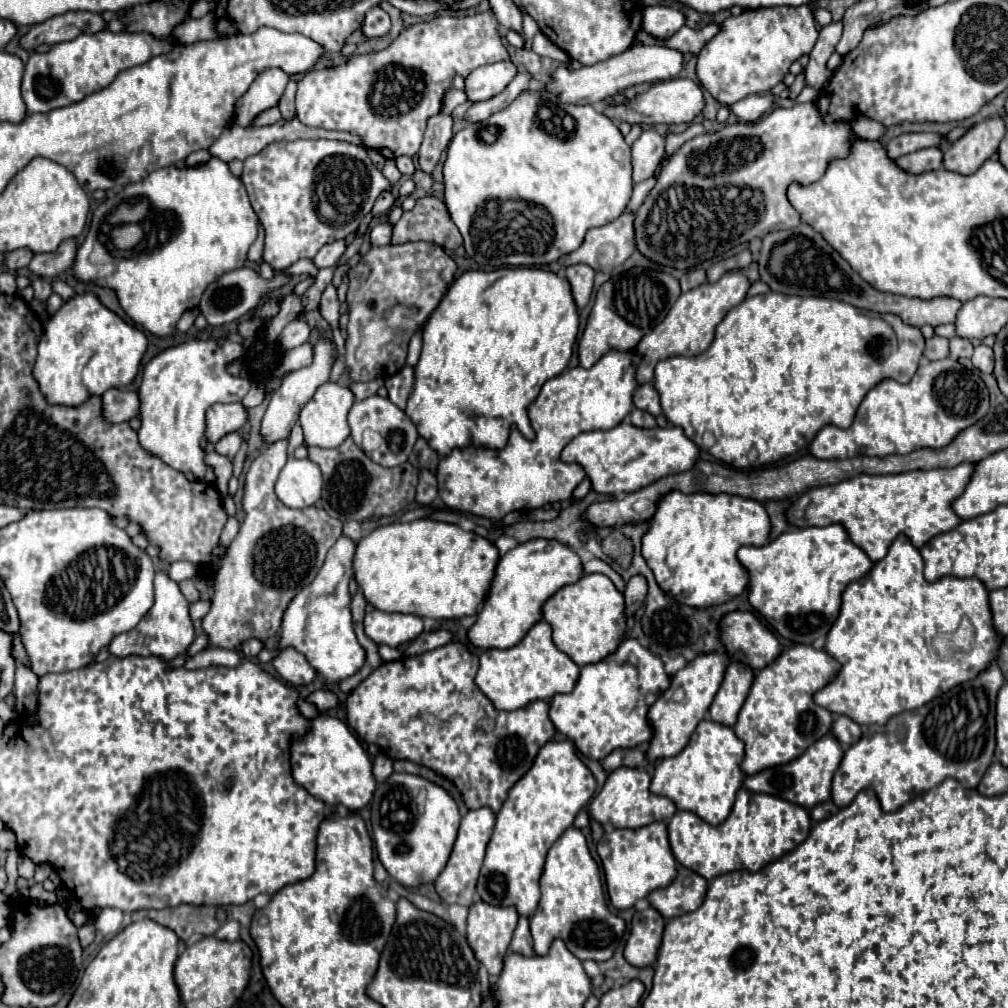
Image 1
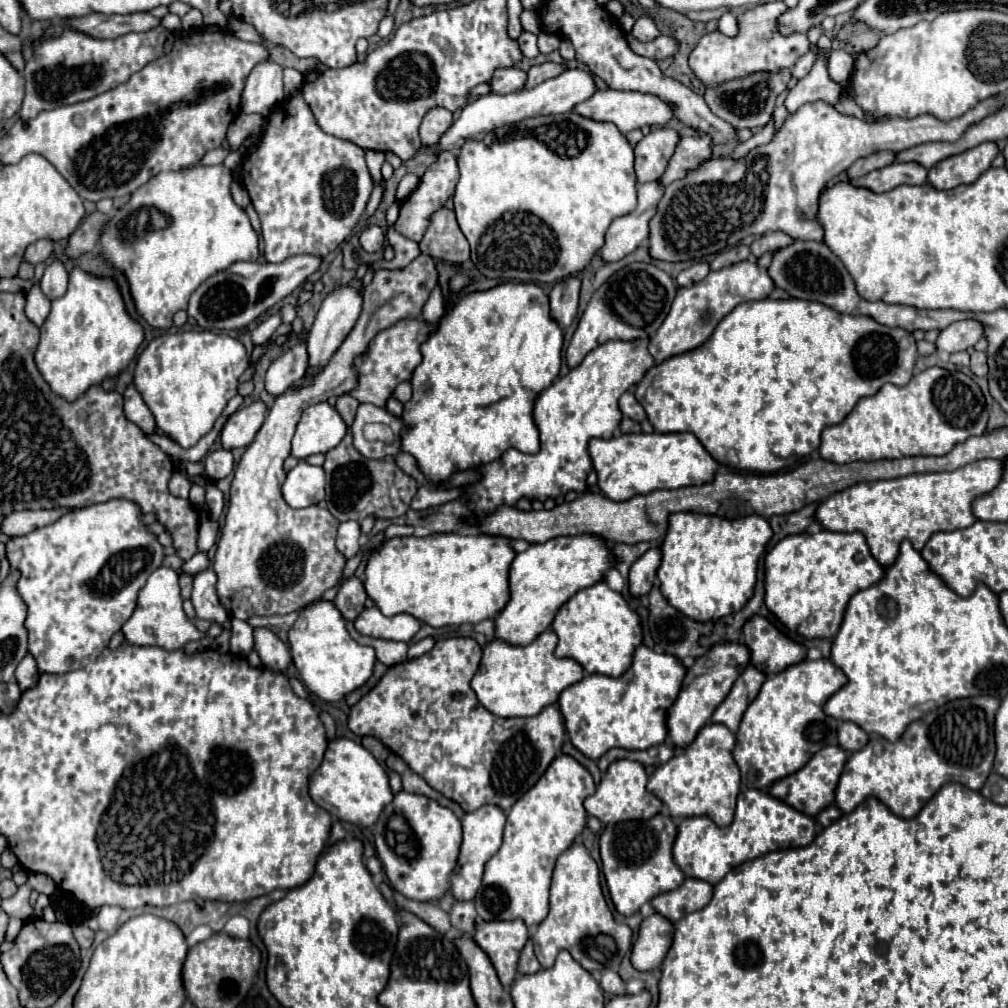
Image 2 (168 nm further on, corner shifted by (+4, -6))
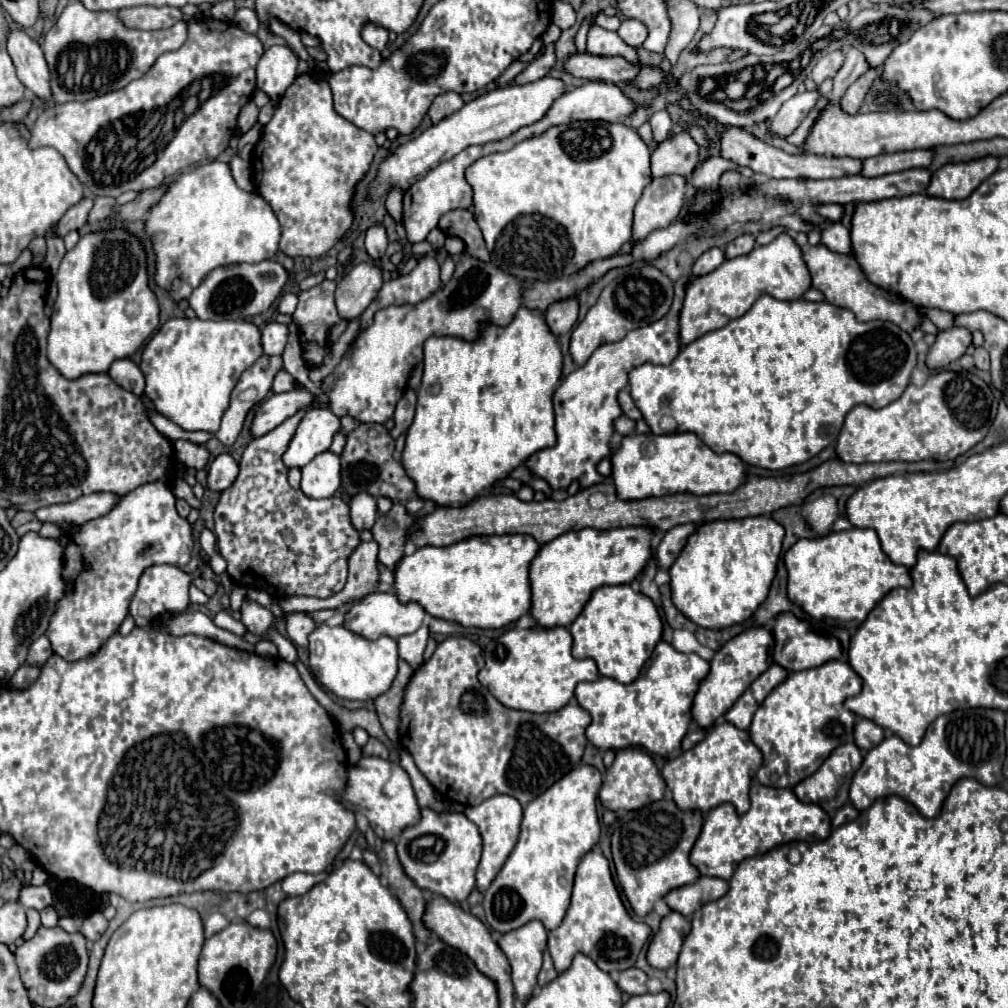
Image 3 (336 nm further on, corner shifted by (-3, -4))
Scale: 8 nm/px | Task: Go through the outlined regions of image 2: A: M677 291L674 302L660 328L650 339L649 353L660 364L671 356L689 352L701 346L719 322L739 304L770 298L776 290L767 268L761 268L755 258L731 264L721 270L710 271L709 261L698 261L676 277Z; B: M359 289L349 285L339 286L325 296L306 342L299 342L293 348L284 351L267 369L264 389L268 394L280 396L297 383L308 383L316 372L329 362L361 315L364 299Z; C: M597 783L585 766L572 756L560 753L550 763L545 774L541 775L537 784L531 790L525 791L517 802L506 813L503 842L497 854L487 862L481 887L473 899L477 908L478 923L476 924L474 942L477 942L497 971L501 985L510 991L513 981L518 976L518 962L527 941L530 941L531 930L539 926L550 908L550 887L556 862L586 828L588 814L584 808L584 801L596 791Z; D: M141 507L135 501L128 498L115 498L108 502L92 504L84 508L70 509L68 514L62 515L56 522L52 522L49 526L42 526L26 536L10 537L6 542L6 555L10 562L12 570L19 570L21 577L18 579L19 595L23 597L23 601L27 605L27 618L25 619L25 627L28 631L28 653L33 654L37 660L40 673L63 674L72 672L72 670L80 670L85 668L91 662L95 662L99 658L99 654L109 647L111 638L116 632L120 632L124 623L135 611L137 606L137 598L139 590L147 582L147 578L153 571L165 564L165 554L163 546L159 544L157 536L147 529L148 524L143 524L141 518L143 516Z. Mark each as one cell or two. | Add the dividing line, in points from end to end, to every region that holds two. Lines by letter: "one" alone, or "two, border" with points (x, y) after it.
A: two, border (709, 270), (704, 278), (695, 283), (688, 286), (677, 286)
B: two, border (306, 342), (308, 359), (306, 373), (301, 382)
C: two, border (478, 920), (512, 920), (519, 918), (530, 930)
D: one

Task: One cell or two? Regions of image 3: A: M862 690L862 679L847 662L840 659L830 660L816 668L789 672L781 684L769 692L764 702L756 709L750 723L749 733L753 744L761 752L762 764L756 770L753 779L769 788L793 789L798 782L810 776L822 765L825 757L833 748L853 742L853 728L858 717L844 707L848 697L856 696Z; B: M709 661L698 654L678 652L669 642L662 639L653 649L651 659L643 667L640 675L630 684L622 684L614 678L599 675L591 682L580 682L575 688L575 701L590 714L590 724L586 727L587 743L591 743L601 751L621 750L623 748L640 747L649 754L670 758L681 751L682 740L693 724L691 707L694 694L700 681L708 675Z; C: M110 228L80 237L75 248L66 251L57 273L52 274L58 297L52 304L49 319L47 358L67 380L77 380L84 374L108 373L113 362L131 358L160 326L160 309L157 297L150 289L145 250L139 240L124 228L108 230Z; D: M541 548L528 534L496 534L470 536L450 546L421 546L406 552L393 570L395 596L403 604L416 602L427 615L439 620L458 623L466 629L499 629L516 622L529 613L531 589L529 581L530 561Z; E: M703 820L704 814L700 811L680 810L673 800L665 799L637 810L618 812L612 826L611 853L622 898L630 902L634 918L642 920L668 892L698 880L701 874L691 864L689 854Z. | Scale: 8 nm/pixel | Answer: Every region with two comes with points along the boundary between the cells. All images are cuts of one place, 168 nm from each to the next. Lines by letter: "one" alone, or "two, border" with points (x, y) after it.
A: one
B: one
C: one
D: one
E: one

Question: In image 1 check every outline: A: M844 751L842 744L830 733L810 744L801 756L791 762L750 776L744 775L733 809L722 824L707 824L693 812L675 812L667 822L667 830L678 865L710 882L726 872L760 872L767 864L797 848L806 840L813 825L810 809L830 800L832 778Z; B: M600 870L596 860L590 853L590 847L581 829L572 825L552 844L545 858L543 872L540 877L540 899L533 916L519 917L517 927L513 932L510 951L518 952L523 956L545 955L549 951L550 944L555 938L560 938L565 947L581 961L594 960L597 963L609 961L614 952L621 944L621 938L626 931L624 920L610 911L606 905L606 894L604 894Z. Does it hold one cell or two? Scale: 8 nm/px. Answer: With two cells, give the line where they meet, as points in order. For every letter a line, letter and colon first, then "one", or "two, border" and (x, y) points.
A: two, border (742, 787), (755, 792), (770, 793), (809, 809)
B: two, border (528, 918), (530, 936), (534, 954)

